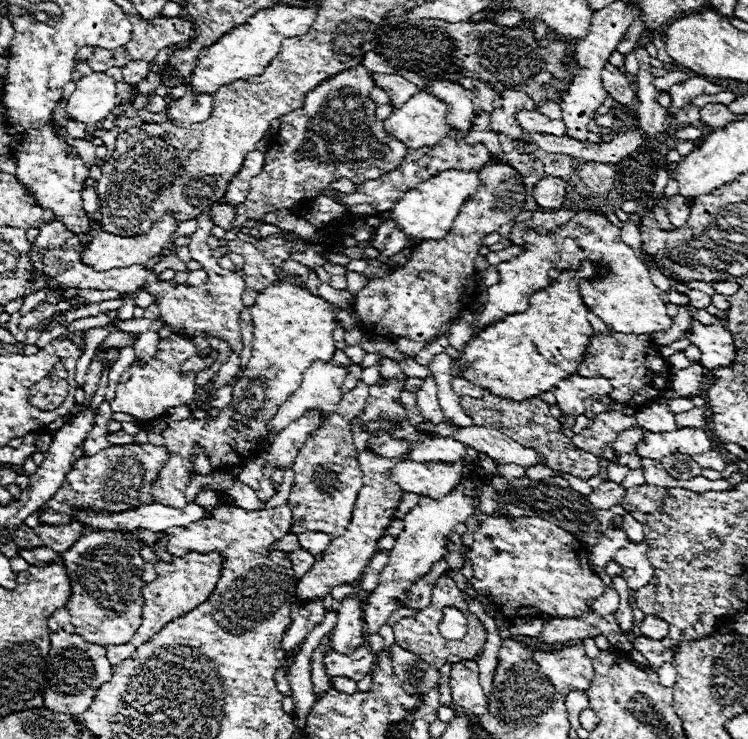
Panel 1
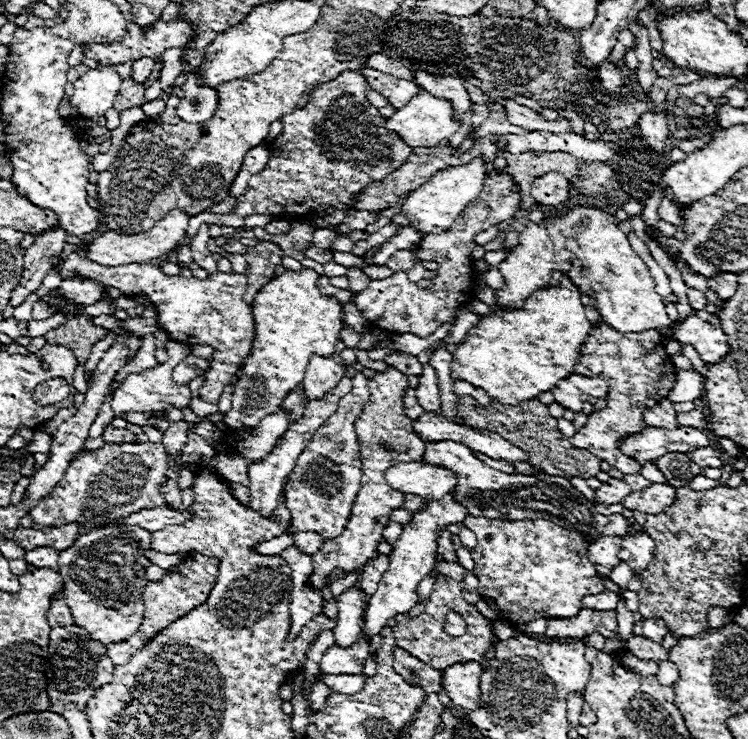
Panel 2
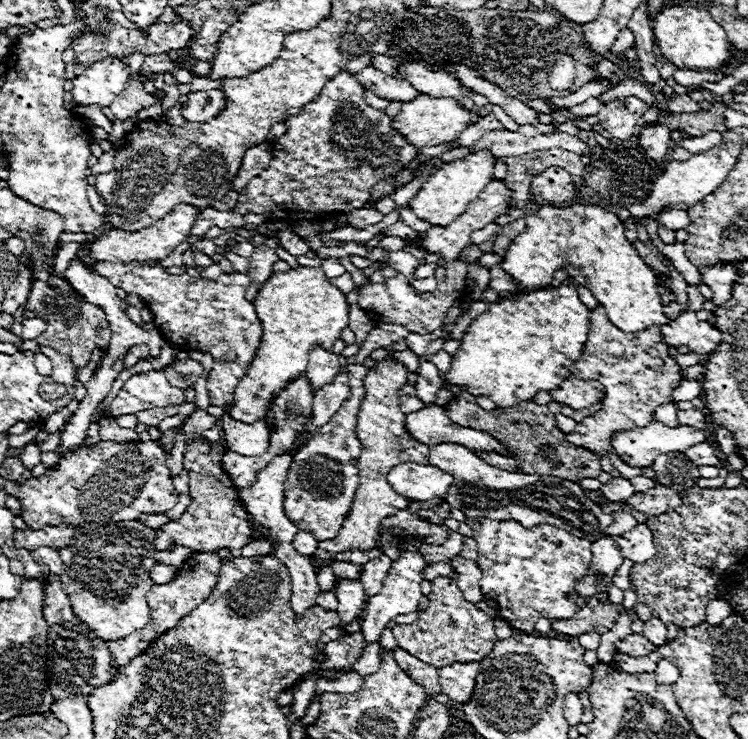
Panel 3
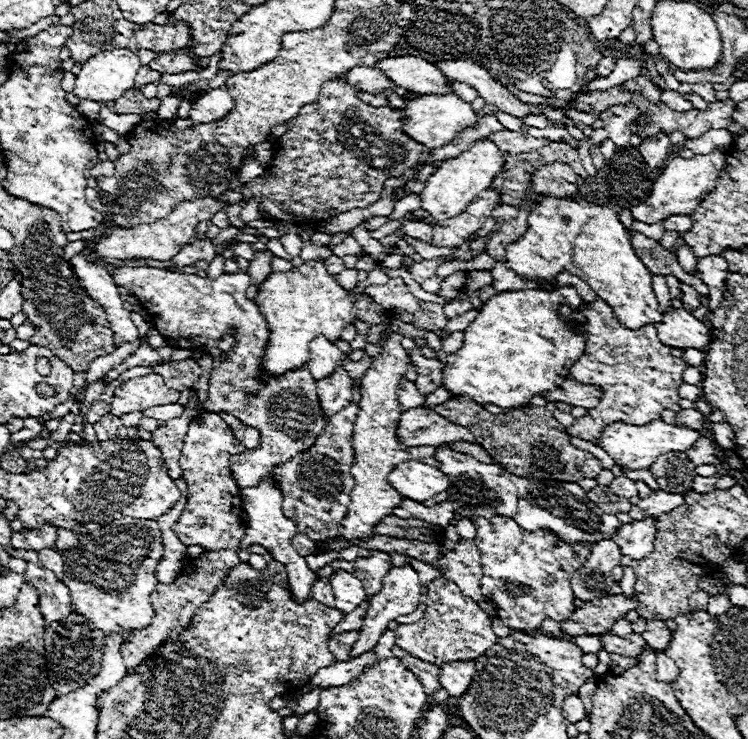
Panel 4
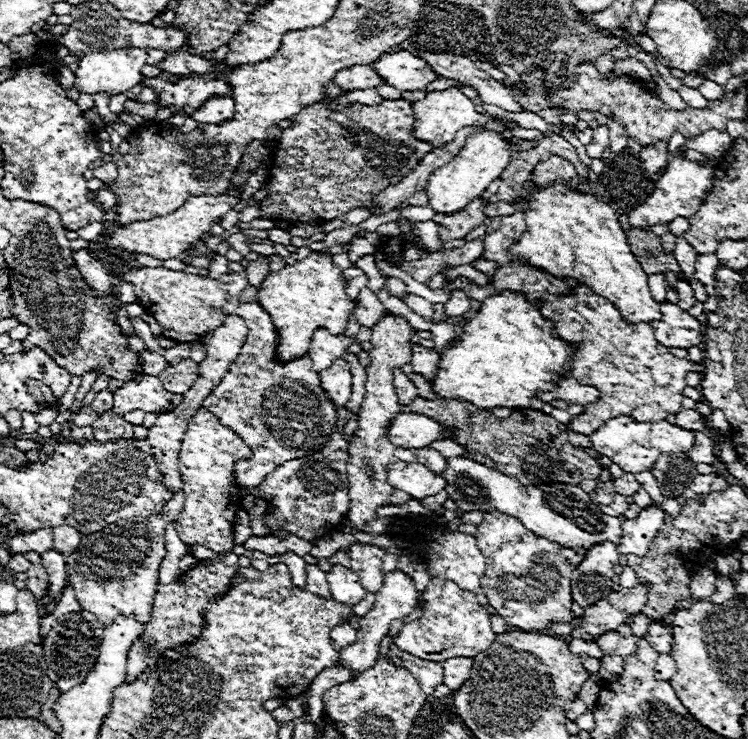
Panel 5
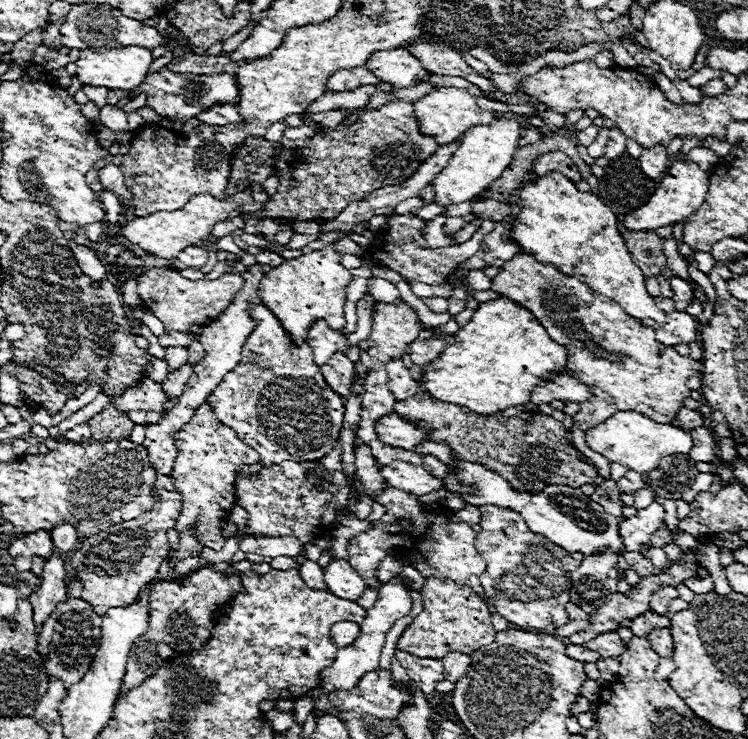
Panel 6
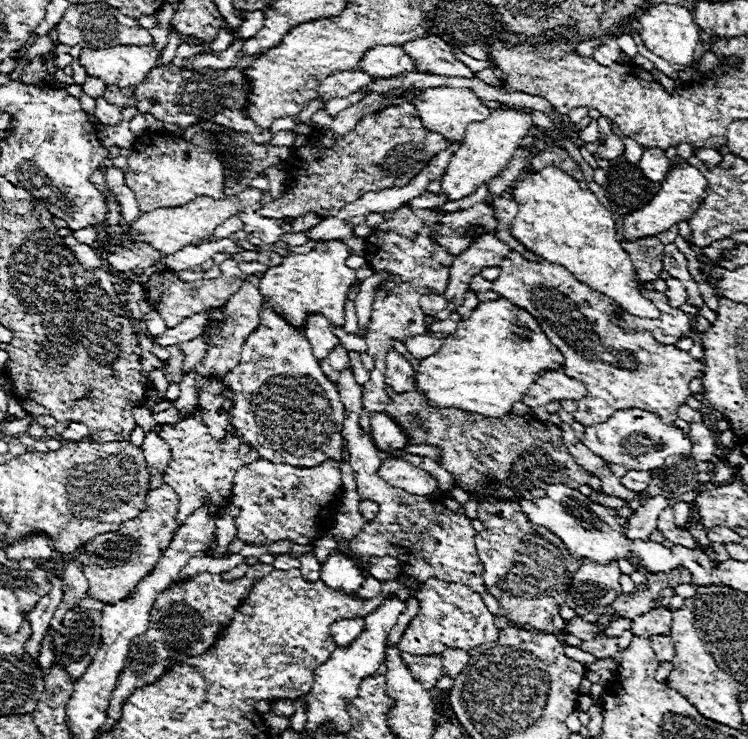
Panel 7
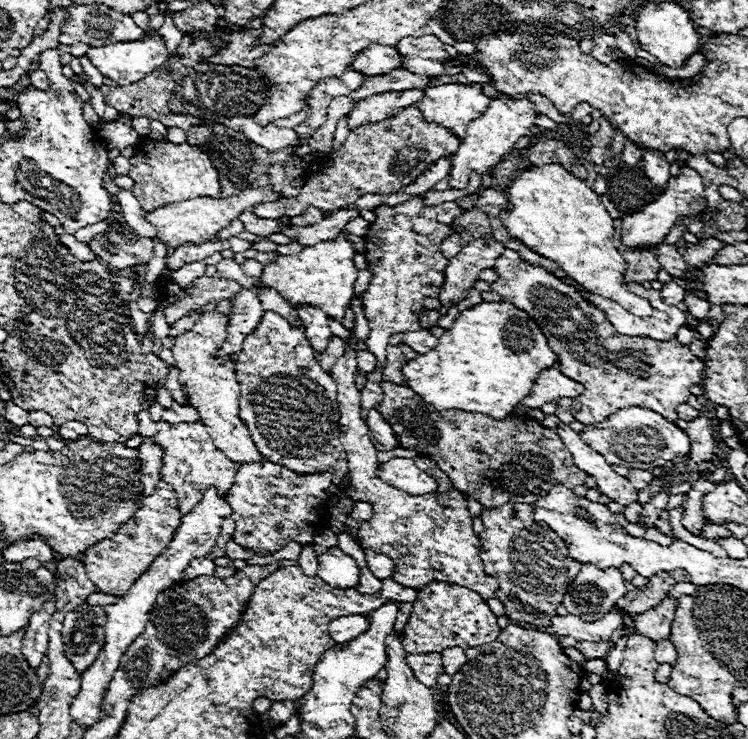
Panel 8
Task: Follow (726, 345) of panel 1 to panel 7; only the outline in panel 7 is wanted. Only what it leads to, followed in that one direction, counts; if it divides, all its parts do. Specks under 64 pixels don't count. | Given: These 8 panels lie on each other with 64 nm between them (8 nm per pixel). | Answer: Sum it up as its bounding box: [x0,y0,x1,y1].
[622,290,692,344]

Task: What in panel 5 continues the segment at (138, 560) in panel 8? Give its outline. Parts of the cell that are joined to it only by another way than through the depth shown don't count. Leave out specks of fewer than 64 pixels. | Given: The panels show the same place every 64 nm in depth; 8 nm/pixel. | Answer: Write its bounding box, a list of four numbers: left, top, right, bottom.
[66,490,185,626]

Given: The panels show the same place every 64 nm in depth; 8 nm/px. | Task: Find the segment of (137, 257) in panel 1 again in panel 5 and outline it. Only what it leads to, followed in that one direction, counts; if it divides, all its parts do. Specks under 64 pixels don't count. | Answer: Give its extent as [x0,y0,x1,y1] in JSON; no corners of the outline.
[104,196,238,260]

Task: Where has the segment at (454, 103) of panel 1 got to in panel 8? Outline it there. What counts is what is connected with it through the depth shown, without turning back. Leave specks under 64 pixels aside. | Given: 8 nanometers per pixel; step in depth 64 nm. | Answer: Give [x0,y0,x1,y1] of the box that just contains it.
[352,46,402,76]

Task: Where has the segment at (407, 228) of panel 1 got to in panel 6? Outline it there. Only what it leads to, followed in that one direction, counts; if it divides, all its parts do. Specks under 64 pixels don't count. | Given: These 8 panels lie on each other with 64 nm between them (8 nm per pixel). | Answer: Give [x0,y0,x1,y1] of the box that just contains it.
[432,114,524,206]

